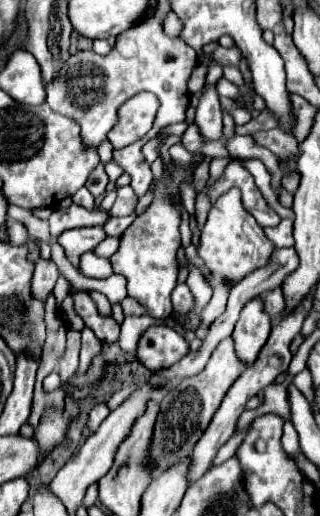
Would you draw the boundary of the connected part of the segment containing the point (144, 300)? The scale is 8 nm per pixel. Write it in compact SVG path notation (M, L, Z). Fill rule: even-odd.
M175 164L173 186L165 188L165 176L163 176L163 180L155 188L153 204L147 208L145 214L141 214L131 224L131 228L127 228L127 232L121 236L119 250L109 258L113 264L113 272L123 274L127 278L127 294L137 298L141 304L145 304L153 318L167 318L173 314L171 292L177 286L175 254L177 254L177 248L181 246L181 236L179 236L181 216L169 204L169 198L171 196L179 198L179 182L181 180L191 182L191 178L193 174L187 174L179 164Z

